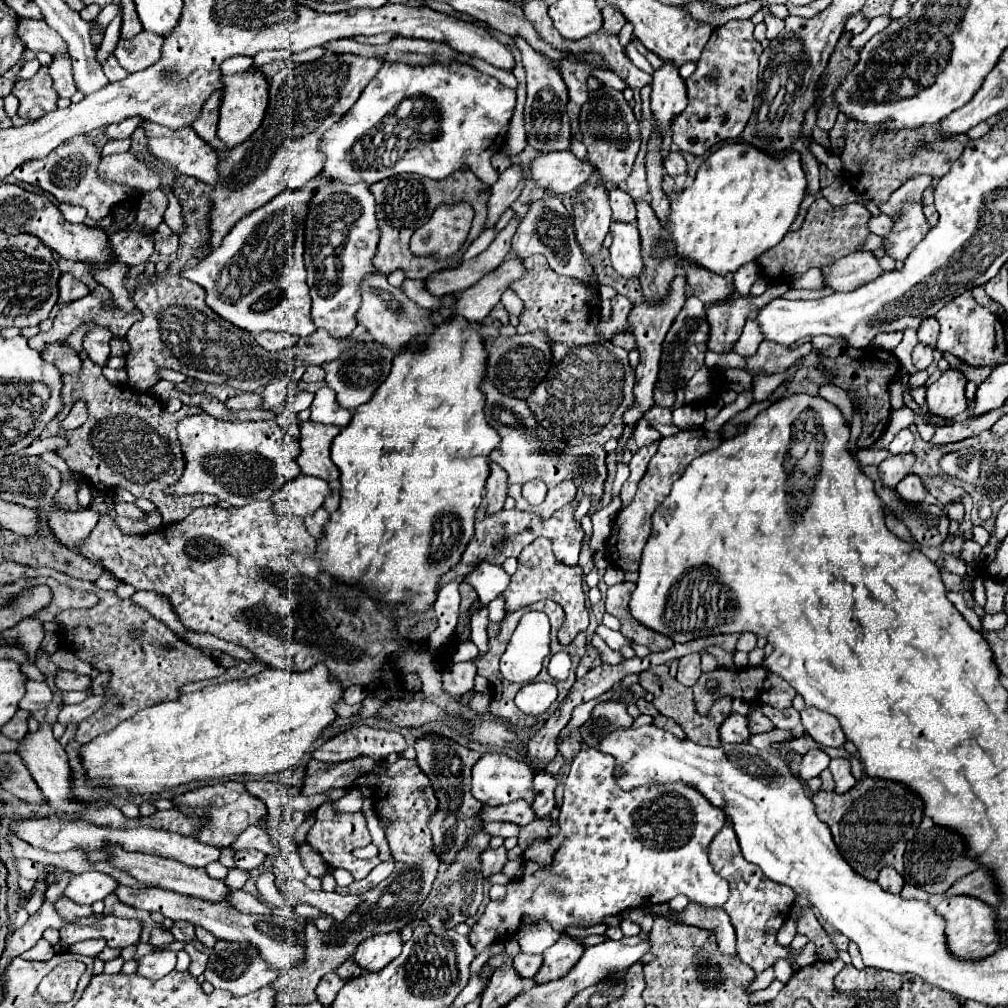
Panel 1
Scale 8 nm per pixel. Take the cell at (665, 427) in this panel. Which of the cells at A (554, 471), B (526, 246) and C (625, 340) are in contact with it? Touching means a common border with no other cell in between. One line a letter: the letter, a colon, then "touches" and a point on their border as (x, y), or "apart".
A: apart
B: apart
C: apart

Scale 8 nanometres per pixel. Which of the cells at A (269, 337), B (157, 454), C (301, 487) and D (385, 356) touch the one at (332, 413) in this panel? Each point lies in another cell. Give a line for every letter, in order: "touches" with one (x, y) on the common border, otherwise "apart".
A: apart
B: apart
C: apart
D: touches (337, 400)

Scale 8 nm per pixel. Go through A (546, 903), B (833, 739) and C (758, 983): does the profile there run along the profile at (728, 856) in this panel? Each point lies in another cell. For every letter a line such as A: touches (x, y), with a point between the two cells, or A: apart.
A: touches (712, 865)
B: apart
C: touches (764, 970)

